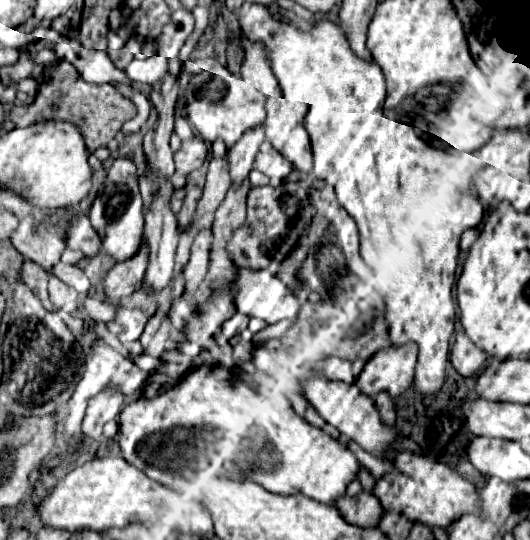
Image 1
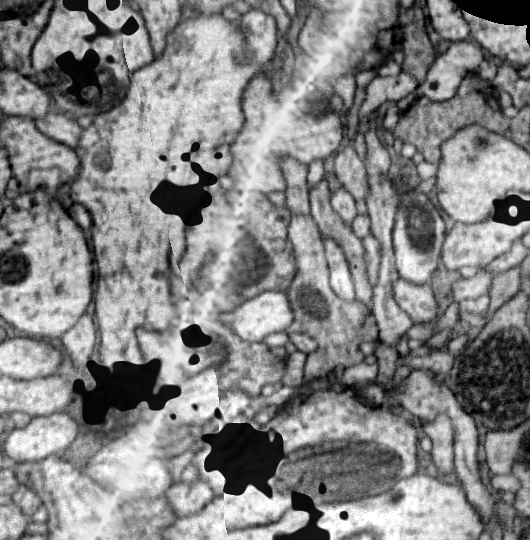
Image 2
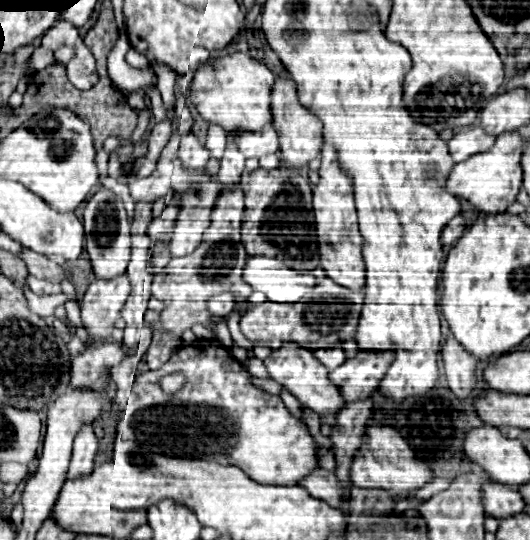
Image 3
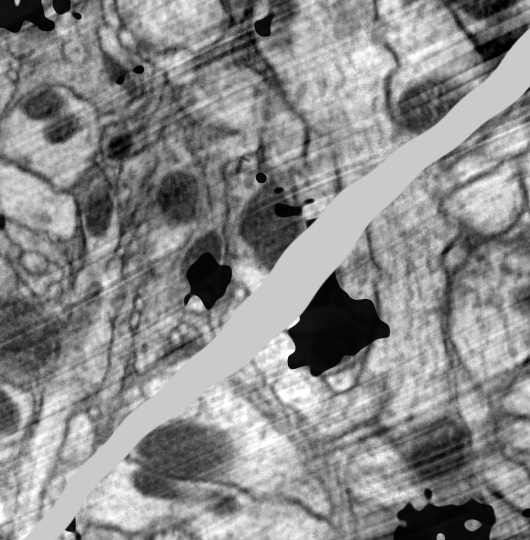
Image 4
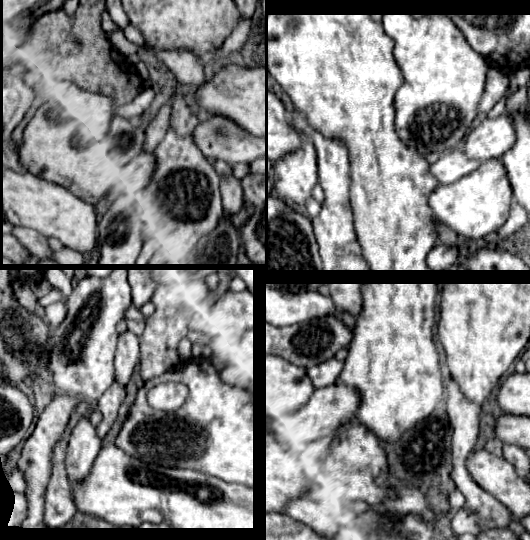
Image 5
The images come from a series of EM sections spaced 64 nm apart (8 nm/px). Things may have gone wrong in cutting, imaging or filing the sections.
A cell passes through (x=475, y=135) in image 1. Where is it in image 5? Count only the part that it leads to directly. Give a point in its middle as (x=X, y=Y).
(x=454, y=166)

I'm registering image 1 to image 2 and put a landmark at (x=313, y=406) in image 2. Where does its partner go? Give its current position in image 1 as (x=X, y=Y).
(x=223, y=392)

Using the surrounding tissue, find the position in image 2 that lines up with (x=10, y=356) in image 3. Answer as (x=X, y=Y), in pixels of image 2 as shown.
(x=515, y=368)

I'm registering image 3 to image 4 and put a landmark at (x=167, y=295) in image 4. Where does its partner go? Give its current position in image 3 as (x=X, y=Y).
(x=182, y=294)

